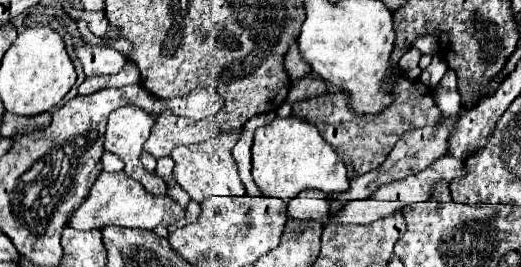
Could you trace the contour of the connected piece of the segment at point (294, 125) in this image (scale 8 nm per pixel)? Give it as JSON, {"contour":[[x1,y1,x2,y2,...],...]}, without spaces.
{"contour":[[294,115,282,119,276,117,270,125,256,129,252,145,252,175,266,197,294,199,302,189,320,189,326,195,338,195,348,191,348,173,338,153,322,139,312,123,306,123]]}

